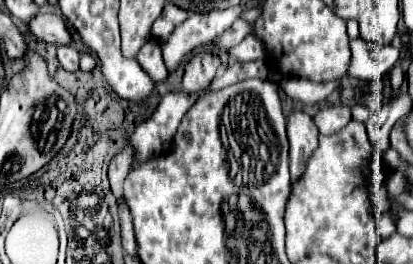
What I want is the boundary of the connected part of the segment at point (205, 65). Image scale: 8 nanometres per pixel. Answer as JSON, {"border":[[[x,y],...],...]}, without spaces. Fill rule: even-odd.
{"border":[[[201,51],[199,55],[193,55],[183,73],[183,89],[187,93],[199,93],[217,75],[219,65],[221,59],[215,51]]]}

